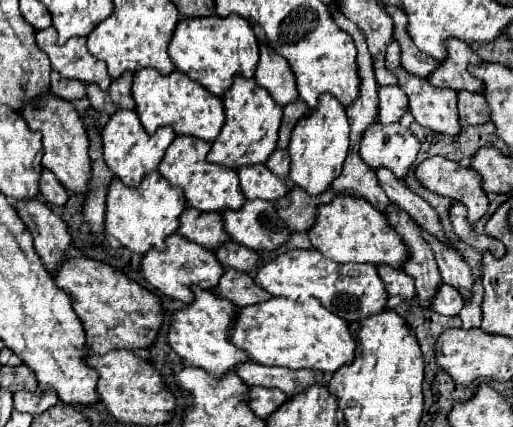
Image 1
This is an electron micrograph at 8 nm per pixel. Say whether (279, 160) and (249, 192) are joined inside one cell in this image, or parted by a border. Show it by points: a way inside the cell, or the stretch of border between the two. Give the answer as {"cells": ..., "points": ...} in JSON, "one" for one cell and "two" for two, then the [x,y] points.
{"cells":"two","points":[[266,164],[266,167],[268,167],[268,169],[272,173],[274,173],[274,175],[278,175],[278,177],[283,177],[284,179],[288,179]]}

